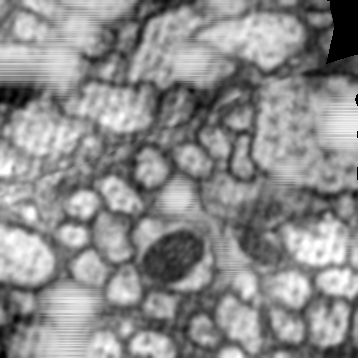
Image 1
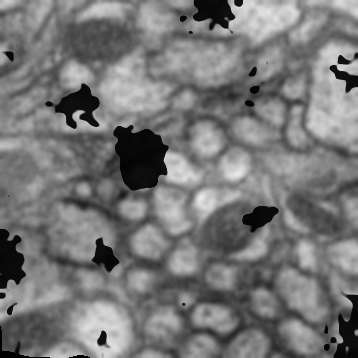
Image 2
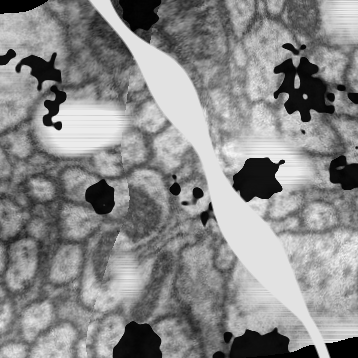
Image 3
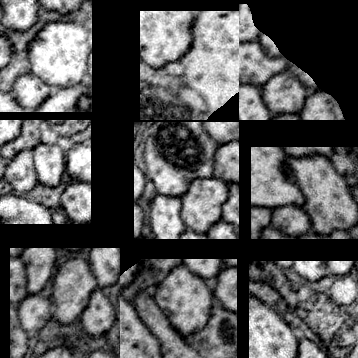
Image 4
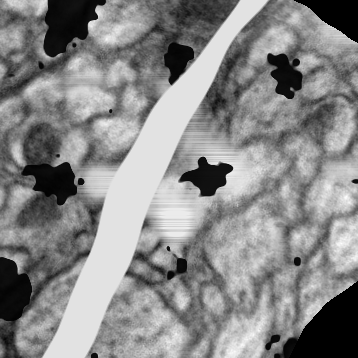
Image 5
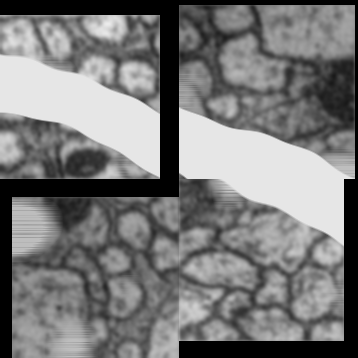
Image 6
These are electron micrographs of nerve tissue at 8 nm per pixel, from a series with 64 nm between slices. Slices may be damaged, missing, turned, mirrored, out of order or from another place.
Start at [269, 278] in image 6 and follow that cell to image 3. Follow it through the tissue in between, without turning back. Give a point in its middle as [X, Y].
[327, 63]

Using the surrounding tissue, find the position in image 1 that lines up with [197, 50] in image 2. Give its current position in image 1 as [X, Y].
[101, 96]

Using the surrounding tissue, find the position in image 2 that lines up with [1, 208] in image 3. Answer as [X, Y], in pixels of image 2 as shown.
[159, 329]

